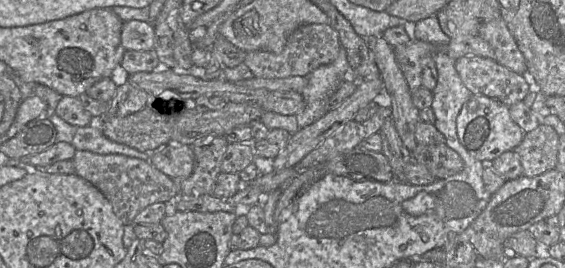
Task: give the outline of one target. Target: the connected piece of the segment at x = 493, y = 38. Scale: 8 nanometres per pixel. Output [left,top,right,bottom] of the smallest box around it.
[477,17,527,75]

